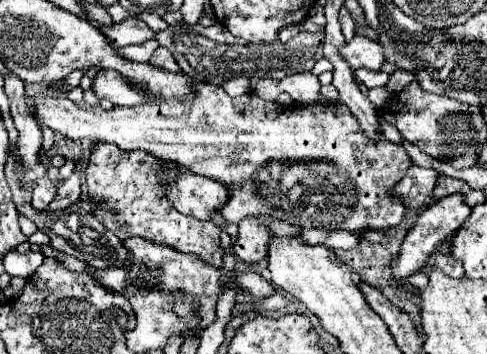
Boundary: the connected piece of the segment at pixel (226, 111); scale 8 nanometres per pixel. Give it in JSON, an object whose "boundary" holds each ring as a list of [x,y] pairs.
{"boundary":[[[192,82],[194,86],[194,92],[196,96],[192,100],[168,100],[168,102],[146,102],[146,104],[140,104],[140,106],[112,106],[110,110],[102,108],[100,104],[98,106],[90,106],[86,102],[80,102],[80,104],[74,104],[70,102],[66,96],[56,96],[56,94],[42,94],[42,96],[36,96],[36,98],[28,98],[28,104],[36,104],[36,110],[34,116],[38,120],[40,126],[48,126],[52,128],[54,132],[60,132],[64,134],[66,138],[72,138],[72,140],[80,140],[80,138],[86,138],[90,142],[112,142],[116,144],[118,148],[122,150],[144,150],[144,152],[150,152],[154,154],[156,158],[162,158],[162,160],[172,160],[176,162],[180,168],[184,170],[190,170],[198,176],[206,176],[206,178],[212,178],[212,180],[220,180],[222,184],[226,184],[226,188],[230,190],[232,198],[228,202],[228,206],[222,210],[222,216],[228,224],[238,224],[242,218],[250,216],[250,214],[268,214],[276,220],[282,220],[282,222],[288,222],[288,224],[294,224],[294,226],[300,226],[300,228],[324,228],[324,230],[386,230],[386,228],[394,228],[400,224],[402,216],[406,214],[406,208],[400,200],[396,200],[391,197],[388,190],[392,188],[400,181],[400,176],[404,176],[404,172],[408,172],[408,168],[412,166],[412,160],[410,156],[406,154],[406,150],[400,144],[395,144],[381,137],[380,140],[372,140],[364,134],[364,130],[360,128],[358,120],[352,116],[352,112],[348,110],[348,106],[344,104],[312,104],[312,106],[278,106],[278,102],[266,102],[266,100],[260,100],[256,94],[248,92],[240,98],[230,98],[220,86],[214,86],[214,84],[202,84],[202,82]]]}

